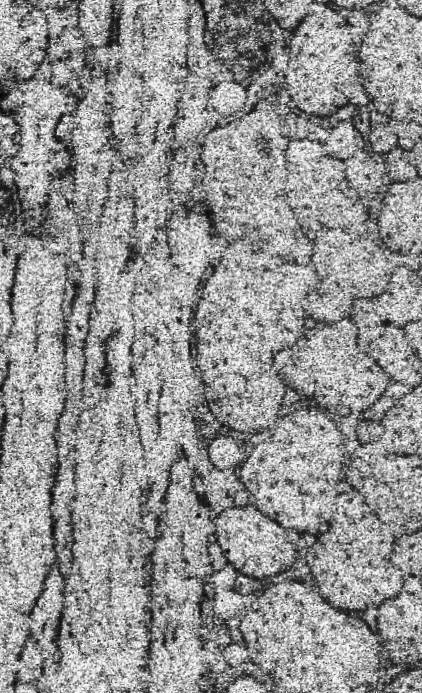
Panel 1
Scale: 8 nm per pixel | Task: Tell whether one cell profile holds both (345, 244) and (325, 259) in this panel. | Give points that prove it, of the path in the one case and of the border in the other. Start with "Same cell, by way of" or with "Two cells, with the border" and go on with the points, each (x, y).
Same cell, by way of (326, 259)

